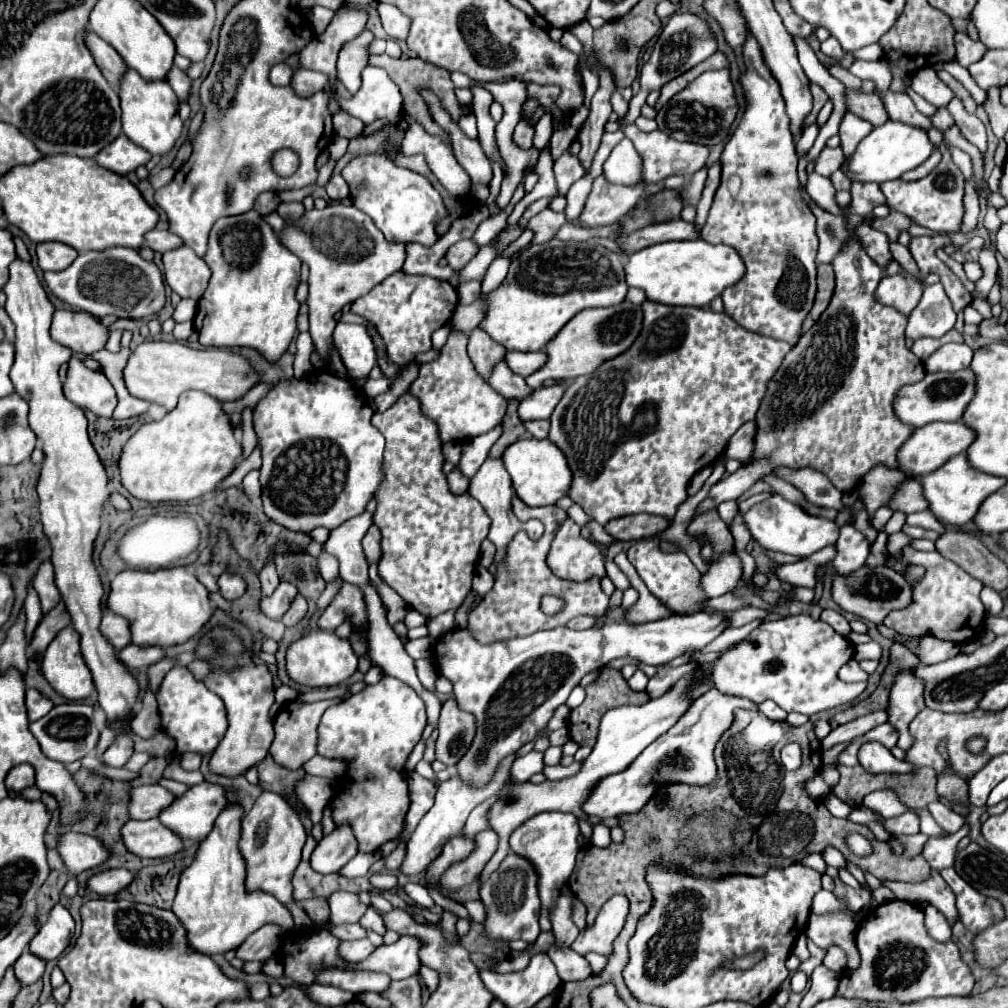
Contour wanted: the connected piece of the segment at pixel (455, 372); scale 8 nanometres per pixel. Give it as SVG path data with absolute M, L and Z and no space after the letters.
M451 333L445 347L441 349L439 359L431 363L423 363L419 367L419 375L409 389L419 401L425 415L429 415L437 427L441 441L463 441L477 435L483 435L497 425L503 423L507 401L493 391L475 371L473 363L467 355L467 335Z

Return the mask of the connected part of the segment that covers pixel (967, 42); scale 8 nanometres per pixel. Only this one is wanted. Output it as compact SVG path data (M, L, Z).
M967 33L955 35L955 49L957 49L957 63L961 67L969 67L987 53L987 47L981 41L971 41Z

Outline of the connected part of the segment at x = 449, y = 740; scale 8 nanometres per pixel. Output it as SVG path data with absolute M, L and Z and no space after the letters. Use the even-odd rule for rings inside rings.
M447 699L443 703L437 729L439 737L435 745L435 757L447 767L455 767L473 743L477 733L477 719L473 713L461 711L455 699Z

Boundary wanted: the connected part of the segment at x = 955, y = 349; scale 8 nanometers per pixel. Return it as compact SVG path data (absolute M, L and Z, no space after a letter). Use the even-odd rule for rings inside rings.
M947 343L925 361L925 369L927 371L959 371L969 367L971 357L973 357L973 351L969 345Z

